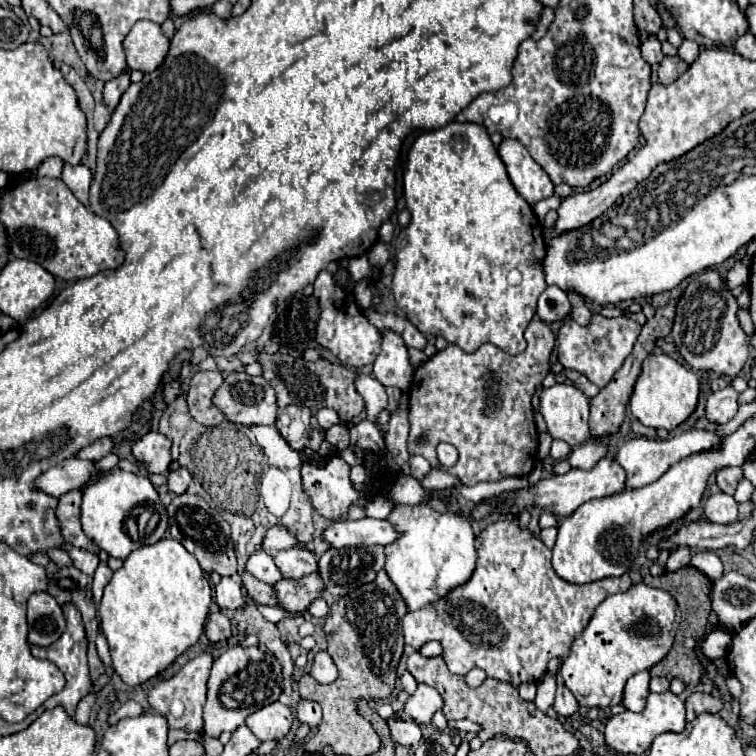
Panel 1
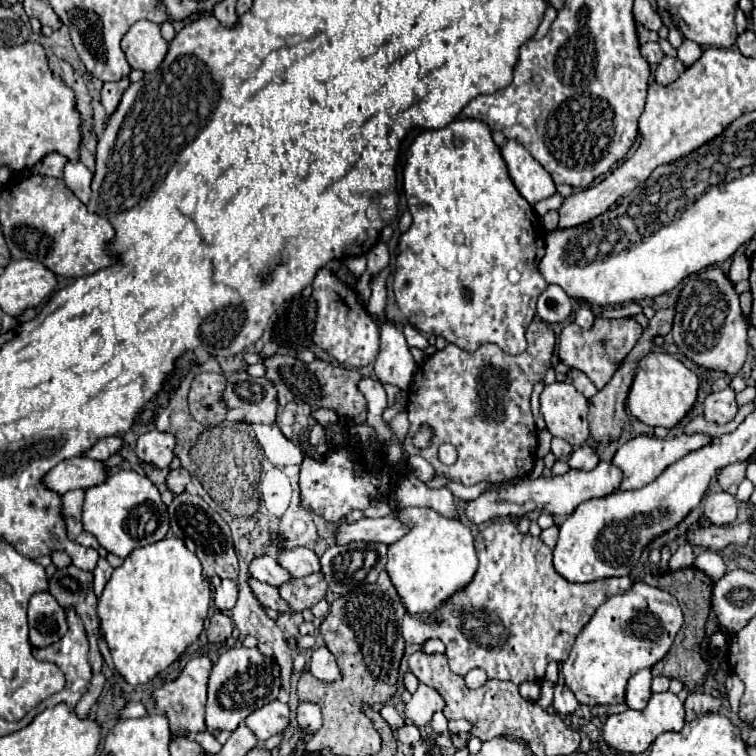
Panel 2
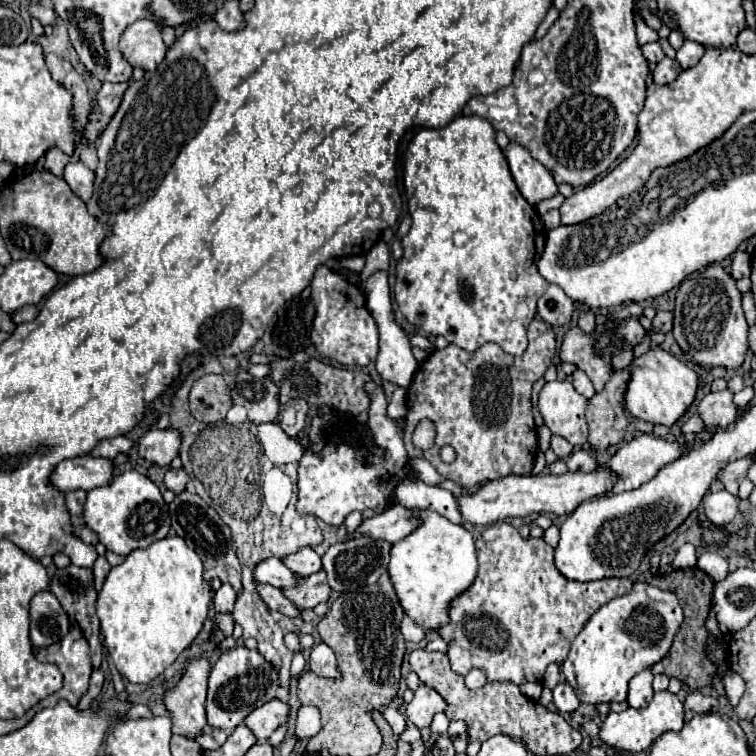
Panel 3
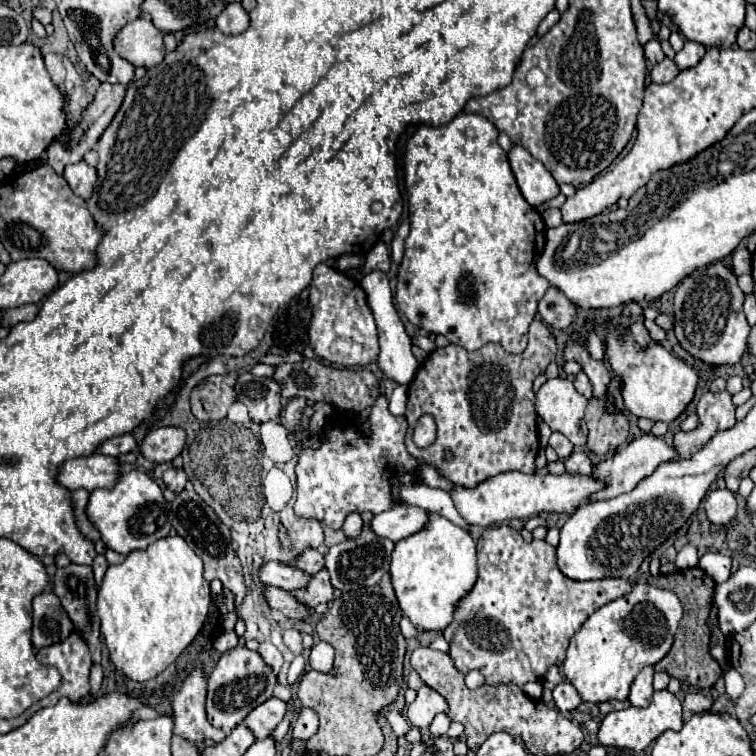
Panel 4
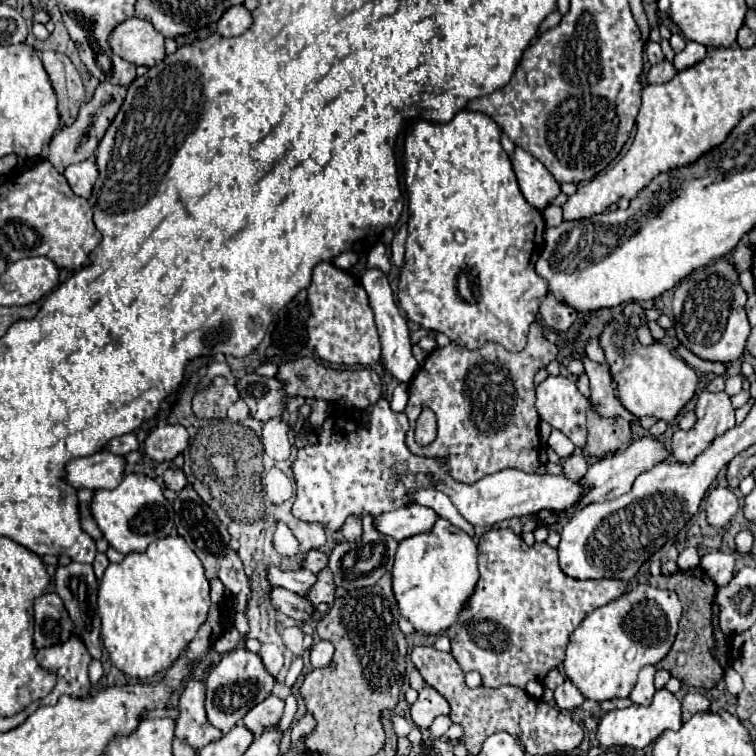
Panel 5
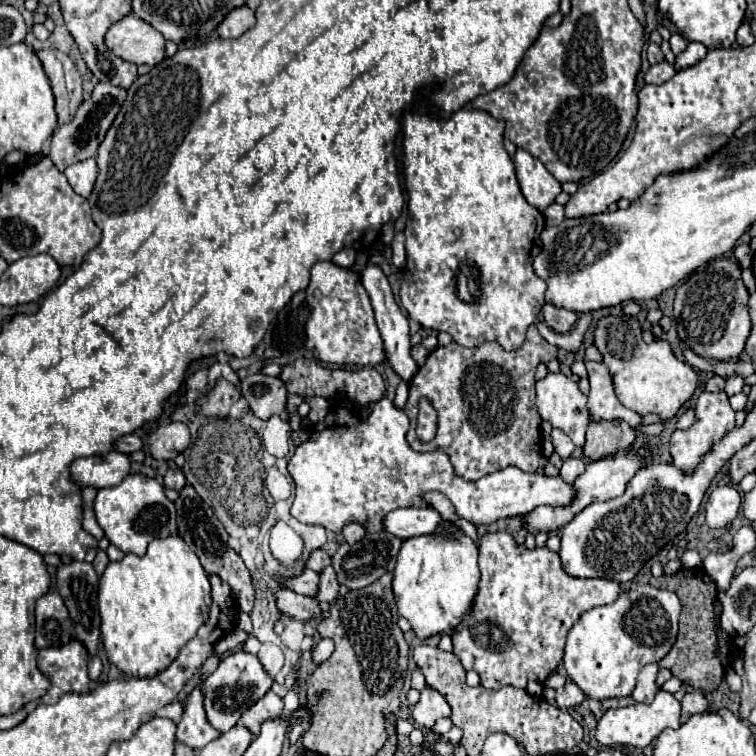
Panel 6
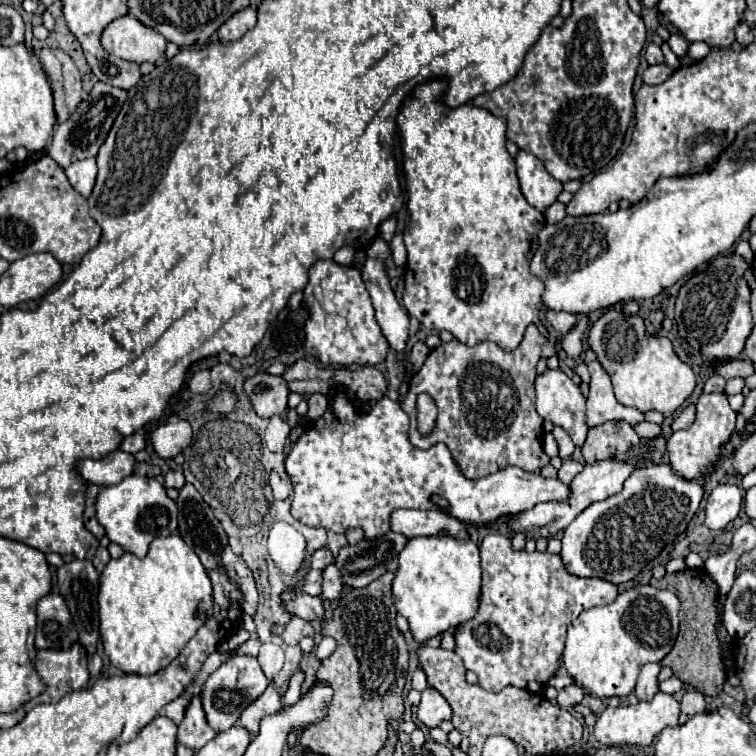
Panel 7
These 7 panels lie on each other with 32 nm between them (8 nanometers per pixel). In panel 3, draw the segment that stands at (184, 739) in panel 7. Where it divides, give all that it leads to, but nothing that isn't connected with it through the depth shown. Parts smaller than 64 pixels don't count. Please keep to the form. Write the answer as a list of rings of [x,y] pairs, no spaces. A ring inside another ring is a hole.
[[[198,658],[198,660],[190,660],[186,672],[182,674],[182,678],[178,680],[178,684],[174,684],[172,688],[166,688],[162,694],[162,704],[166,706],[166,710],[170,712],[170,720],[172,720],[172,734],[180,734],[186,738],[194,738],[200,732],[212,734],[216,742],[226,742],[228,734],[224,730],[214,730],[208,728],[206,724],[206,712],[204,712],[204,704],[206,704],[206,682],[208,682],[208,672],[210,672],[210,662],[206,658]]]

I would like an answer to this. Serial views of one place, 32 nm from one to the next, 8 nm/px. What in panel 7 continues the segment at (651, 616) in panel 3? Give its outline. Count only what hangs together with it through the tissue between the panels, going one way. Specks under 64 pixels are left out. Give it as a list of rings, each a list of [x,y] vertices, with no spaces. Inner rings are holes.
[[[650,584],[620,592],[612,604],[584,610],[568,628],[562,656],[568,674],[596,698],[632,694],[640,668],[648,662],[660,662],[672,650],[678,634],[678,612],[678,596]]]

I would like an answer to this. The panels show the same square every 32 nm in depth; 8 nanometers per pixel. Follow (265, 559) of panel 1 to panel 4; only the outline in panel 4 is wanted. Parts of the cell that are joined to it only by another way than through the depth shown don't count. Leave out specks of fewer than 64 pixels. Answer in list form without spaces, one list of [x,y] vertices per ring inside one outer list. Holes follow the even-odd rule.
[[[270,560],[270,562],[262,564],[260,570],[258,570],[258,578],[260,578],[262,584],[278,586],[278,588],[284,588],[284,590],[302,588],[310,580],[308,574],[296,572],[294,568],[282,564],[282,562],[276,562],[276,560]]]

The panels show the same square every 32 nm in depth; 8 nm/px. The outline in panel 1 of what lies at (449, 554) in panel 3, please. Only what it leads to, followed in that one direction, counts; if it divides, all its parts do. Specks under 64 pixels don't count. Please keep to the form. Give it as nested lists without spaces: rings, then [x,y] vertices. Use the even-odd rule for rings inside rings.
[[[450,496],[446,512],[436,512],[428,504],[404,506],[396,504],[386,518],[400,538],[384,548],[386,572],[404,596],[410,610],[424,608],[444,596],[458,584],[464,584],[476,566],[477,551],[474,548],[474,530],[464,516],[460,502]]]

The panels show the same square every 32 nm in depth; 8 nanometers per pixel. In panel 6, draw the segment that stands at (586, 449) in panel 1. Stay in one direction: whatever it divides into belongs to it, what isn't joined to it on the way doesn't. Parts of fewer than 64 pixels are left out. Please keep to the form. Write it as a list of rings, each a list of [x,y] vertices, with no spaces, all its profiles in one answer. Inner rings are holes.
[[[570,456],[564,460],[562,468],[560,468],[560,476],[568,482],[574,482],[578,476],[582,476],[586,470],[586,462],[584,458],[576,458],[576,456]]]

